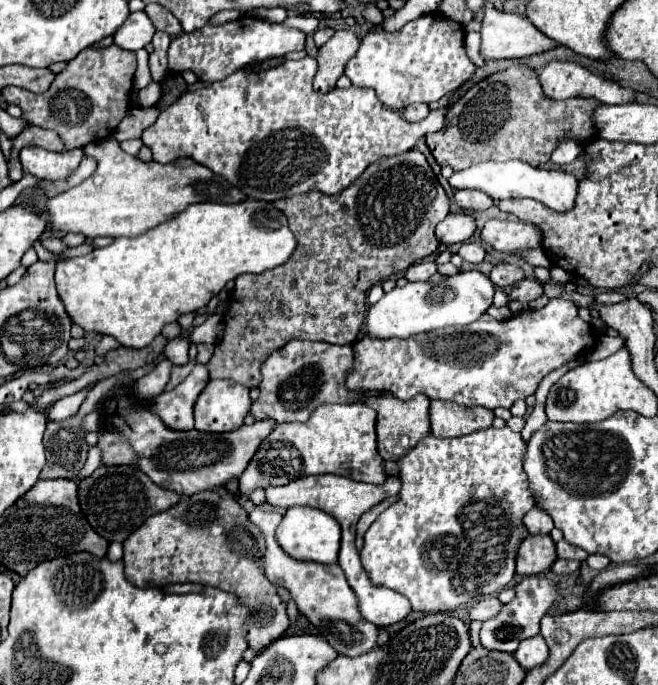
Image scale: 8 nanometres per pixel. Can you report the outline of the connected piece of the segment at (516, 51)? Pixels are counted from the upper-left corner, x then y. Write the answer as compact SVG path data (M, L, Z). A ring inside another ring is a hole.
M485 2L485 18L483 18L483 28L481 28L481 56L487 60L497 60L497 58L525 58L533 54L547 52L551 48L559 46L553 42L549 36L541 34L527 16L517 14L517 12L499 12L493 8L491 2Z

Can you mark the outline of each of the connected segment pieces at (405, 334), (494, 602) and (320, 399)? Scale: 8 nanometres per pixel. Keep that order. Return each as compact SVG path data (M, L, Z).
M479 270L457 272L455 276L433 274L433 278L425 282L407 282L403 288L387 292L375 306L367 310L365 332L377 338L409 338L419 332L447 326L467 326L485 314L485 310L493 304L493 294L493 282Z
M491 596L487 600L479 600L477 604L467 608L467 614L471 620L487 620L493 614L497 614L497 610L501 610L501 602L497 600L497 596Z
M293 340L289 344L285 344L281 350L273 352L267 362L263 362L261 366L261 394L259 400L253 402L251 406L251 414L255 416L255 420L265 420L265 418L275 418L277 422L305 422L311 412L323 404L349 404L349 402L357 402L363 398L361 392L351 392L345 388L345 378L347 372L353 366L353 350L351 346L335 346L329 342L307 342L307 340Z

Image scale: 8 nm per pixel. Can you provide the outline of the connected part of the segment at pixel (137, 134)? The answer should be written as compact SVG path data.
M155 106L147 110L129 110L129 114L121 120L121 124L115 130L115 138L119 142L129 138L141 138L143 130L147 130L159 116L159 110Z

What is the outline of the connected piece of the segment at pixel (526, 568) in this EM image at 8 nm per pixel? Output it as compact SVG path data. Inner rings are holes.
M529 534L519 548L517 554L517 574L519 576L531 576L547 572L553 562L557 560L555 542L549 534Z

